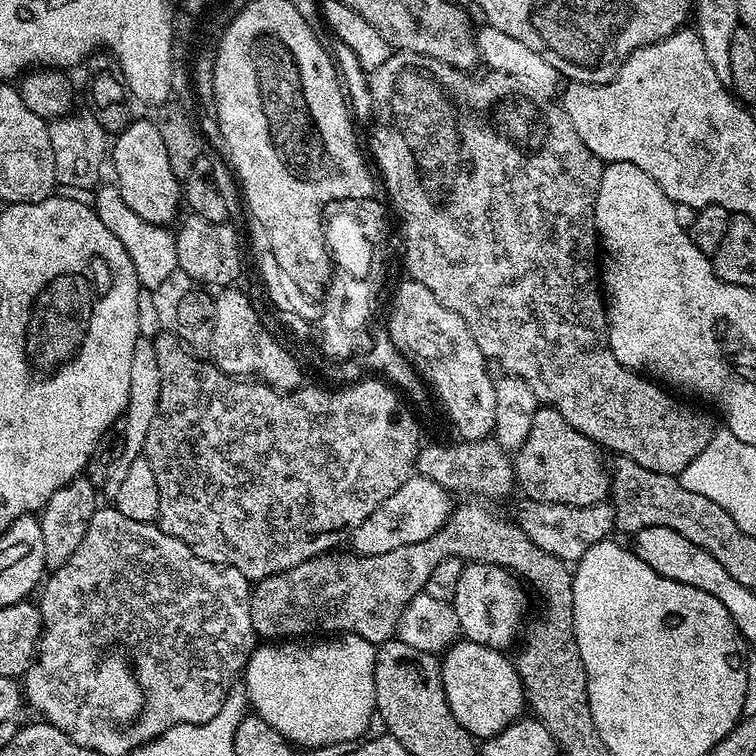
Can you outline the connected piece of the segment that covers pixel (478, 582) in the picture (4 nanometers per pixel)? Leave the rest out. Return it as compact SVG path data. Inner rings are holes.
M465 563L462 578L458 578L458 586L450 601L458 614L463 639L501 650L508 650L512 643L517 643L516 635L522 632L520 615L524 612L524 594L518 583L507 568L493 564Z

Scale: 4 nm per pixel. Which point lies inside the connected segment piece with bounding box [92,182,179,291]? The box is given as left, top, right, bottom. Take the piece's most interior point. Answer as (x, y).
(152, 249)

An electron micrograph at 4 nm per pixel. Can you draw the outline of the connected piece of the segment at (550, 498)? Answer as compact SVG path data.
M540 406L526 442L514 454L514 480L529 500L566 506L603 504L610 496L610 472L600 455L598 445L574 430L556 408Z

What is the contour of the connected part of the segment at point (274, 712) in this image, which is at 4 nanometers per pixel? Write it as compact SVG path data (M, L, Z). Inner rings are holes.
M332 634L329 635L327 638L316 638L313 640L316 640L313 642L313 644L304 644L308 642L301 642L299 639L296 638L288 638L285 639L283 642L257 643L256 647L253 648L252 653L250 654L250 658L248 659L248 665L244 667L244 671L242 673L242 687L244 689L244 693L248 695L248 702L251 711L255 713L255 715L261 716L264 721L266 721L266 723L268 723L270 726L274 726L274 730L278 730L278 734L282 734L285 738L288 739L288 743L293 746L299 746L301 749L303 749L302 747L304 747L305 750L311 750L313 748L321 748L322 746L330 746L331 744L351 745L353 742L359 741L361 737L365 735L365 733L363 734L363 732L366 731L368 728L368 719L373 719L374 713L376 711L376 695L374 694L374 662L376 661L377 645L371 644L370 642L366 642L366 638L362 638L361 636L350 636L347 634Z

